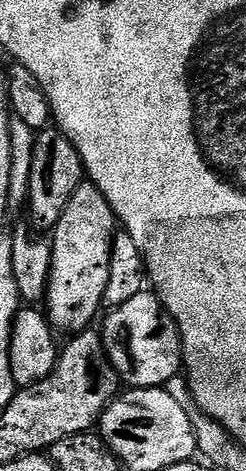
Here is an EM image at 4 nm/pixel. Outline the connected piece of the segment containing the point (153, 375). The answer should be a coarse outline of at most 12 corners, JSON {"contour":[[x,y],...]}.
{"contour":[[152,290],[112,308],[105,351],[126,388],[182,374],[177,322]]}

